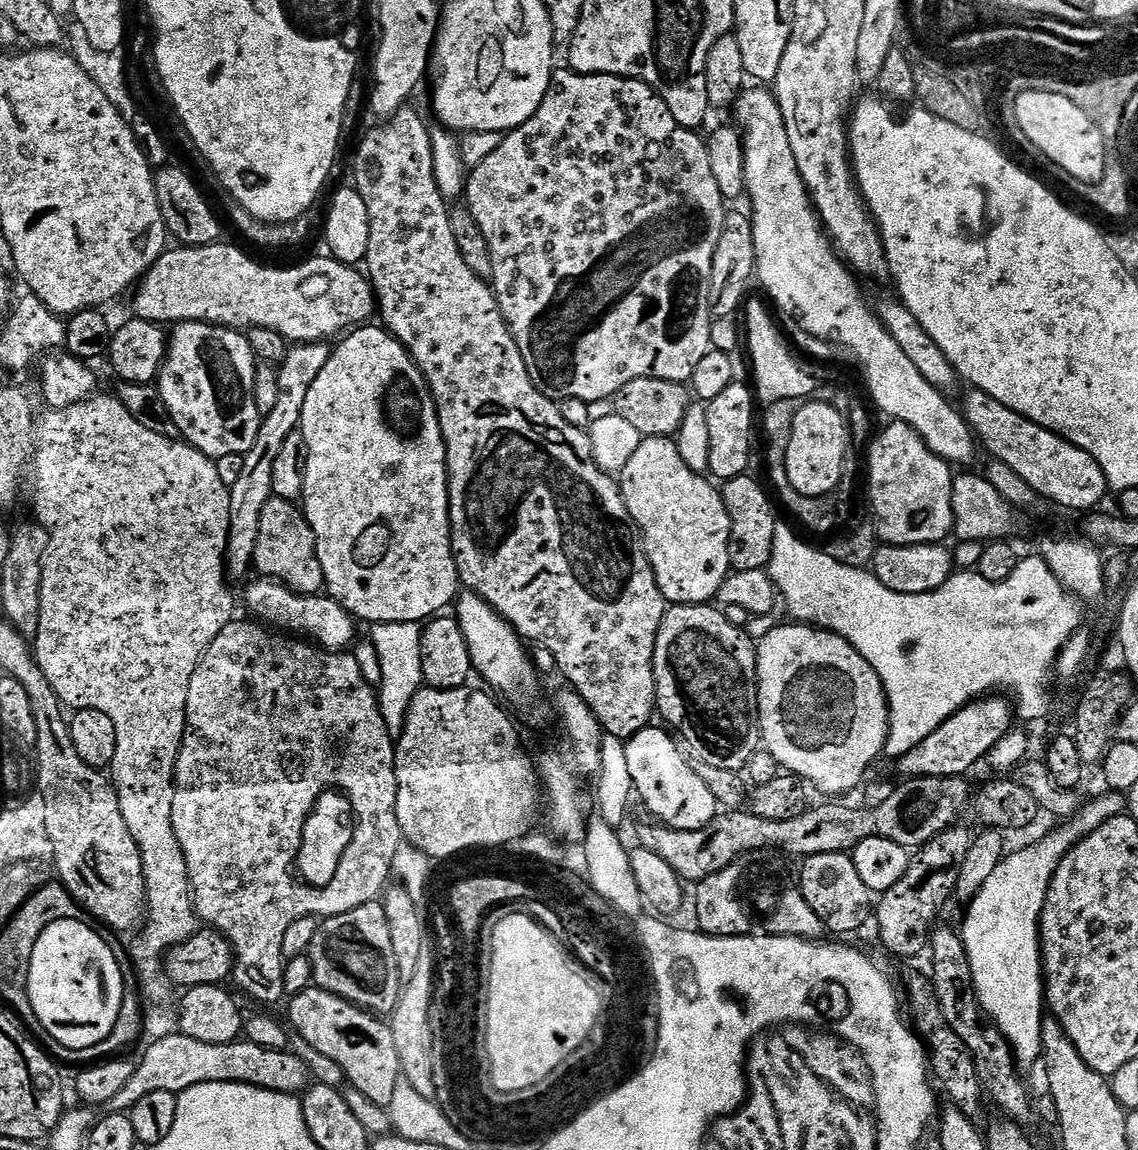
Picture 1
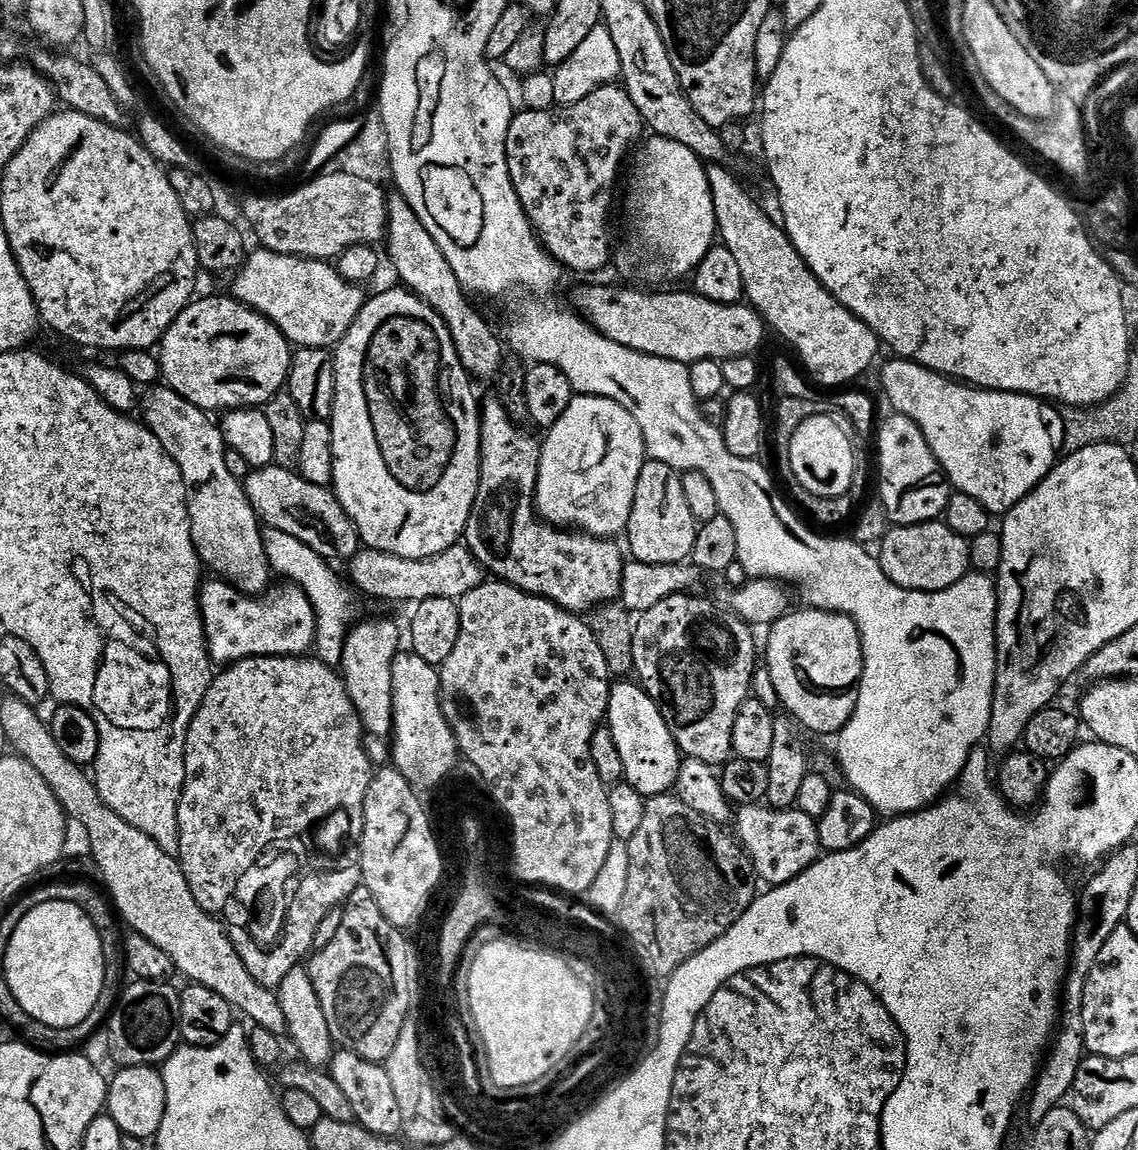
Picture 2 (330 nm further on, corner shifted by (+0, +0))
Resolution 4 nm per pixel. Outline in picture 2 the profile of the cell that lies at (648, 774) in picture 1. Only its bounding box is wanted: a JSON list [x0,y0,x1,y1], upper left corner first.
[606,682,682,798]

